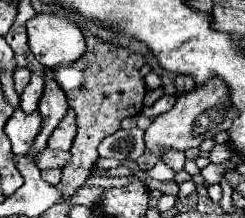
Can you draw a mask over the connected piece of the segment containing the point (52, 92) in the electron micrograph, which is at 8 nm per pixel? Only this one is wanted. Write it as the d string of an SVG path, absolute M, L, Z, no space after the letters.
M44 69L44 79L46 79L46 87L44 87L42 101L38 105L38 111L42 115L42 129L40 129L38 137L34 139L34 143L32 143L32 147L30 147L28 155L26 155L32 163L34 163L36 155L40 151L44 151L44 147L48 145L50 133L58 127L58 123L62 121L62 115L66 115L66 109L68 109L66 93L62 91L58 81L54 79L52 69Z

